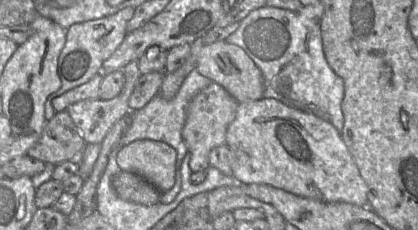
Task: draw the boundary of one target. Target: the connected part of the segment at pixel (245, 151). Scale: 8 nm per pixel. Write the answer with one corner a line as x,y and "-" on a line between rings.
273,98
241,102
234,120
227,128
226,145
230,150
230,162
236,182
266,184
322,202
368,206
368,187
340,132
331,123
310,112
287,106

